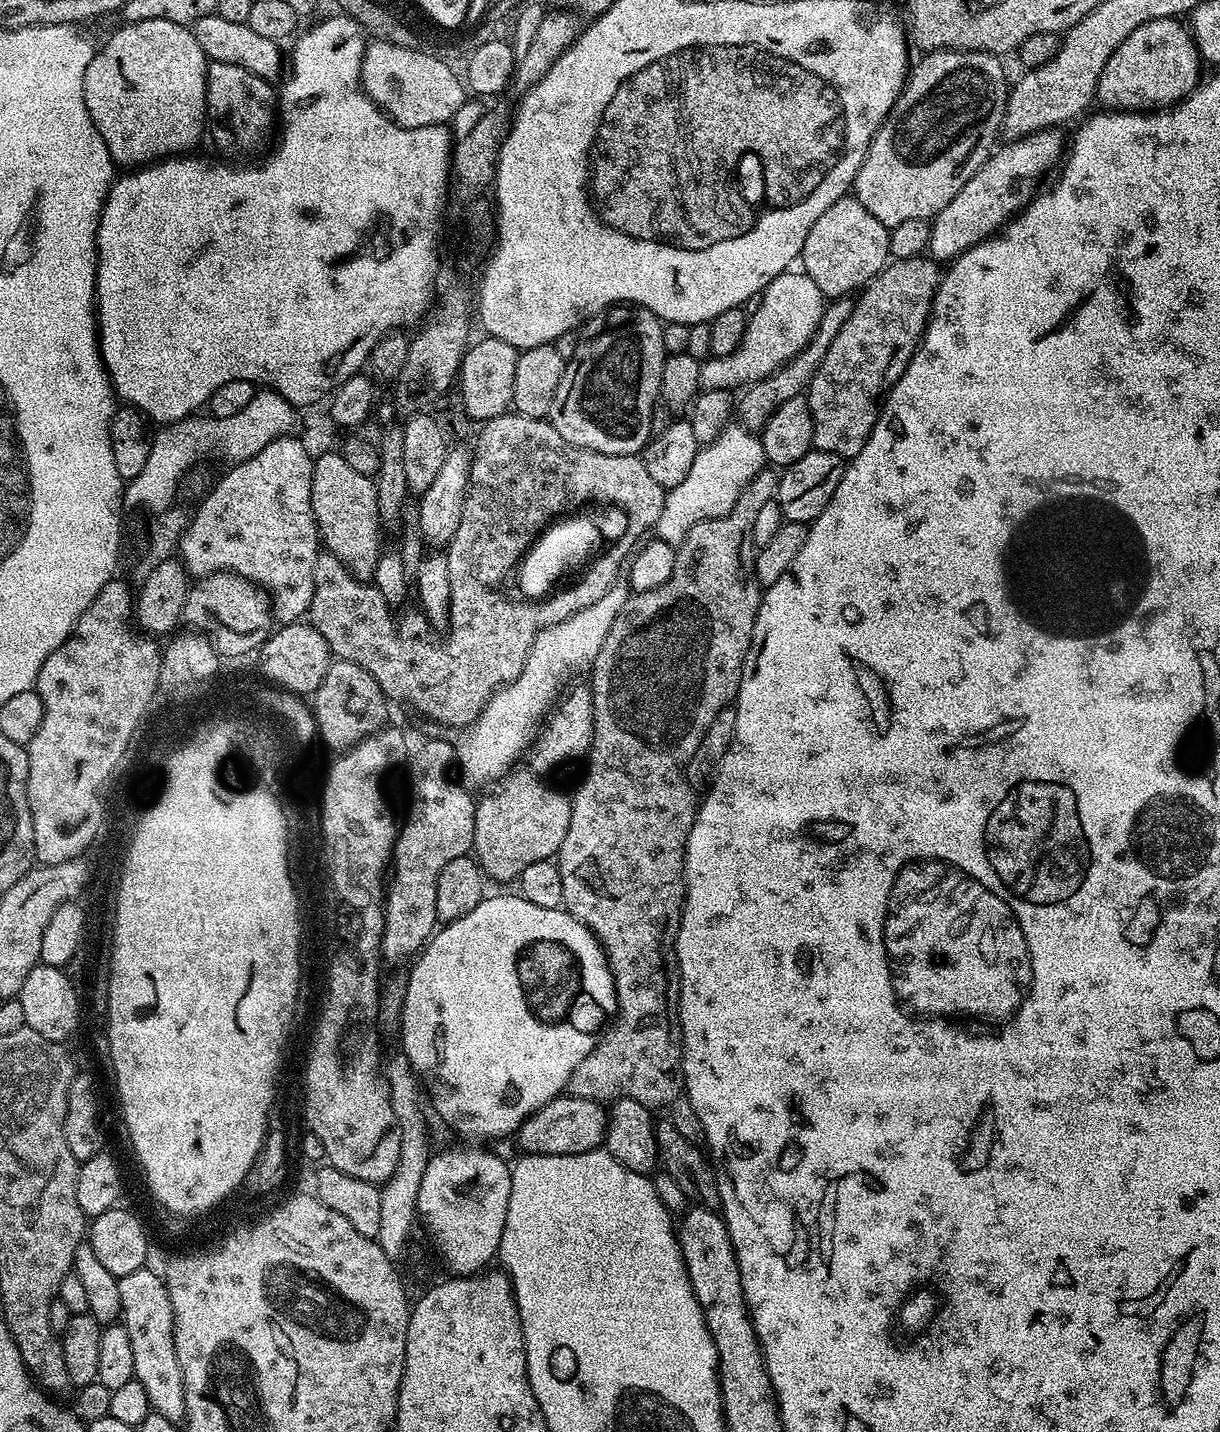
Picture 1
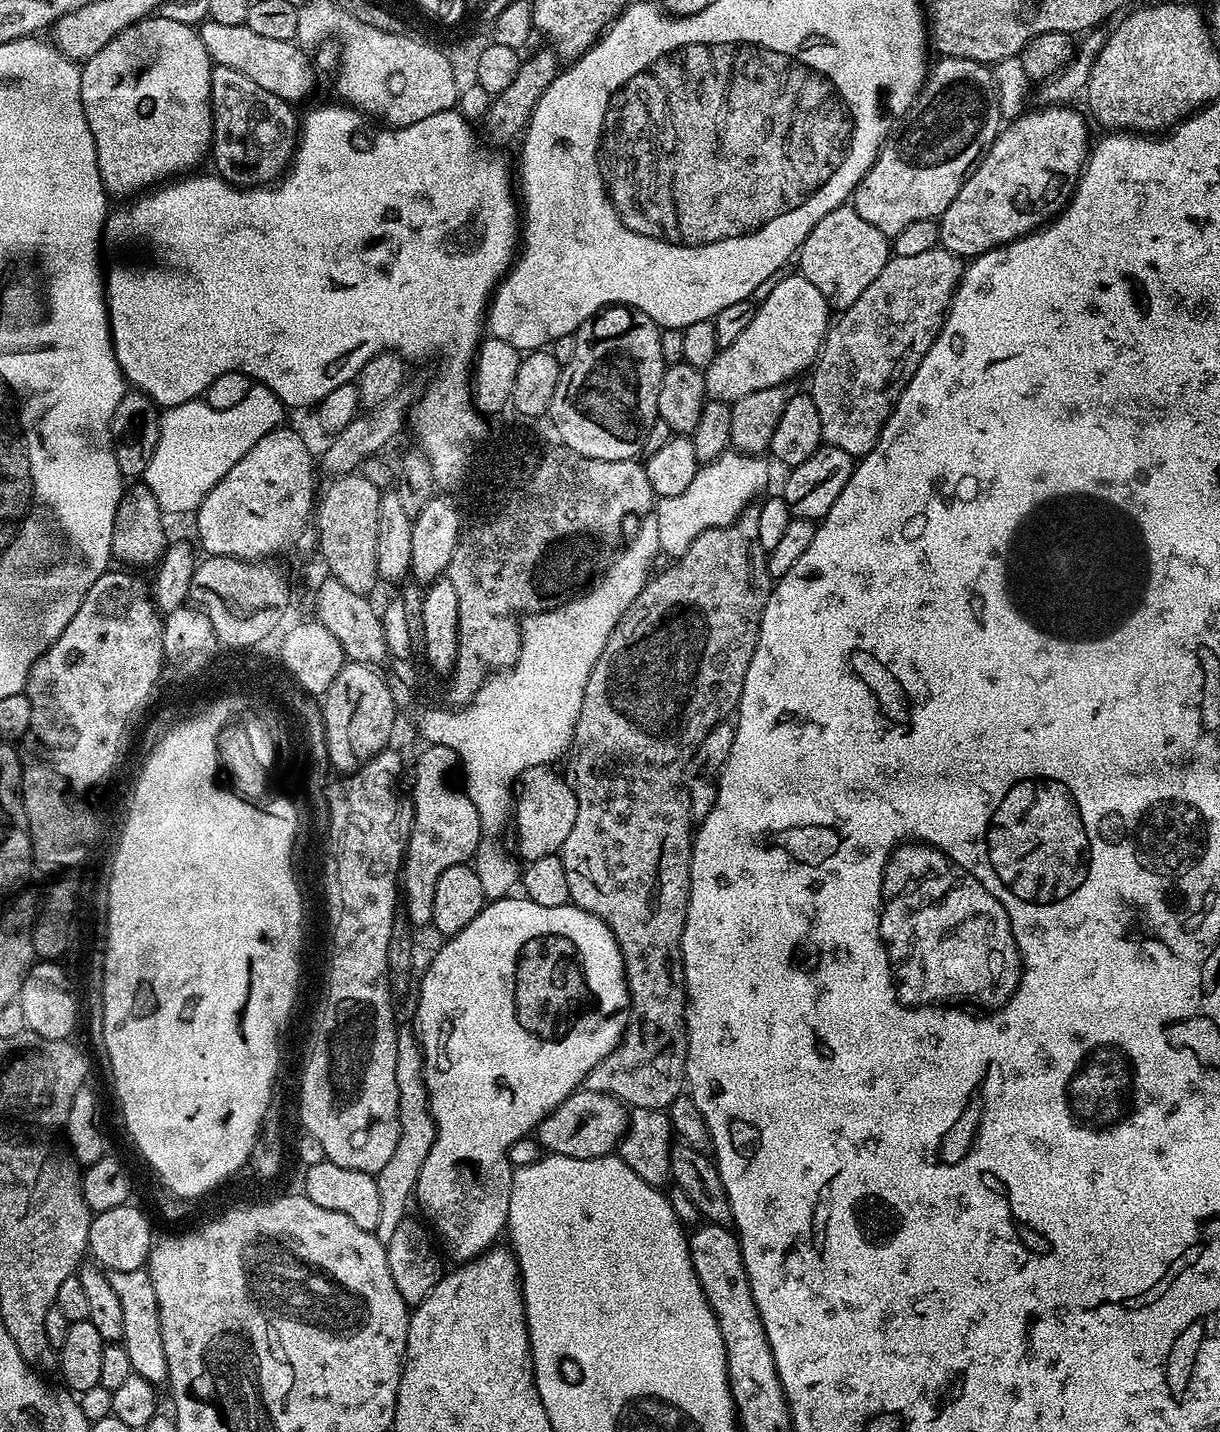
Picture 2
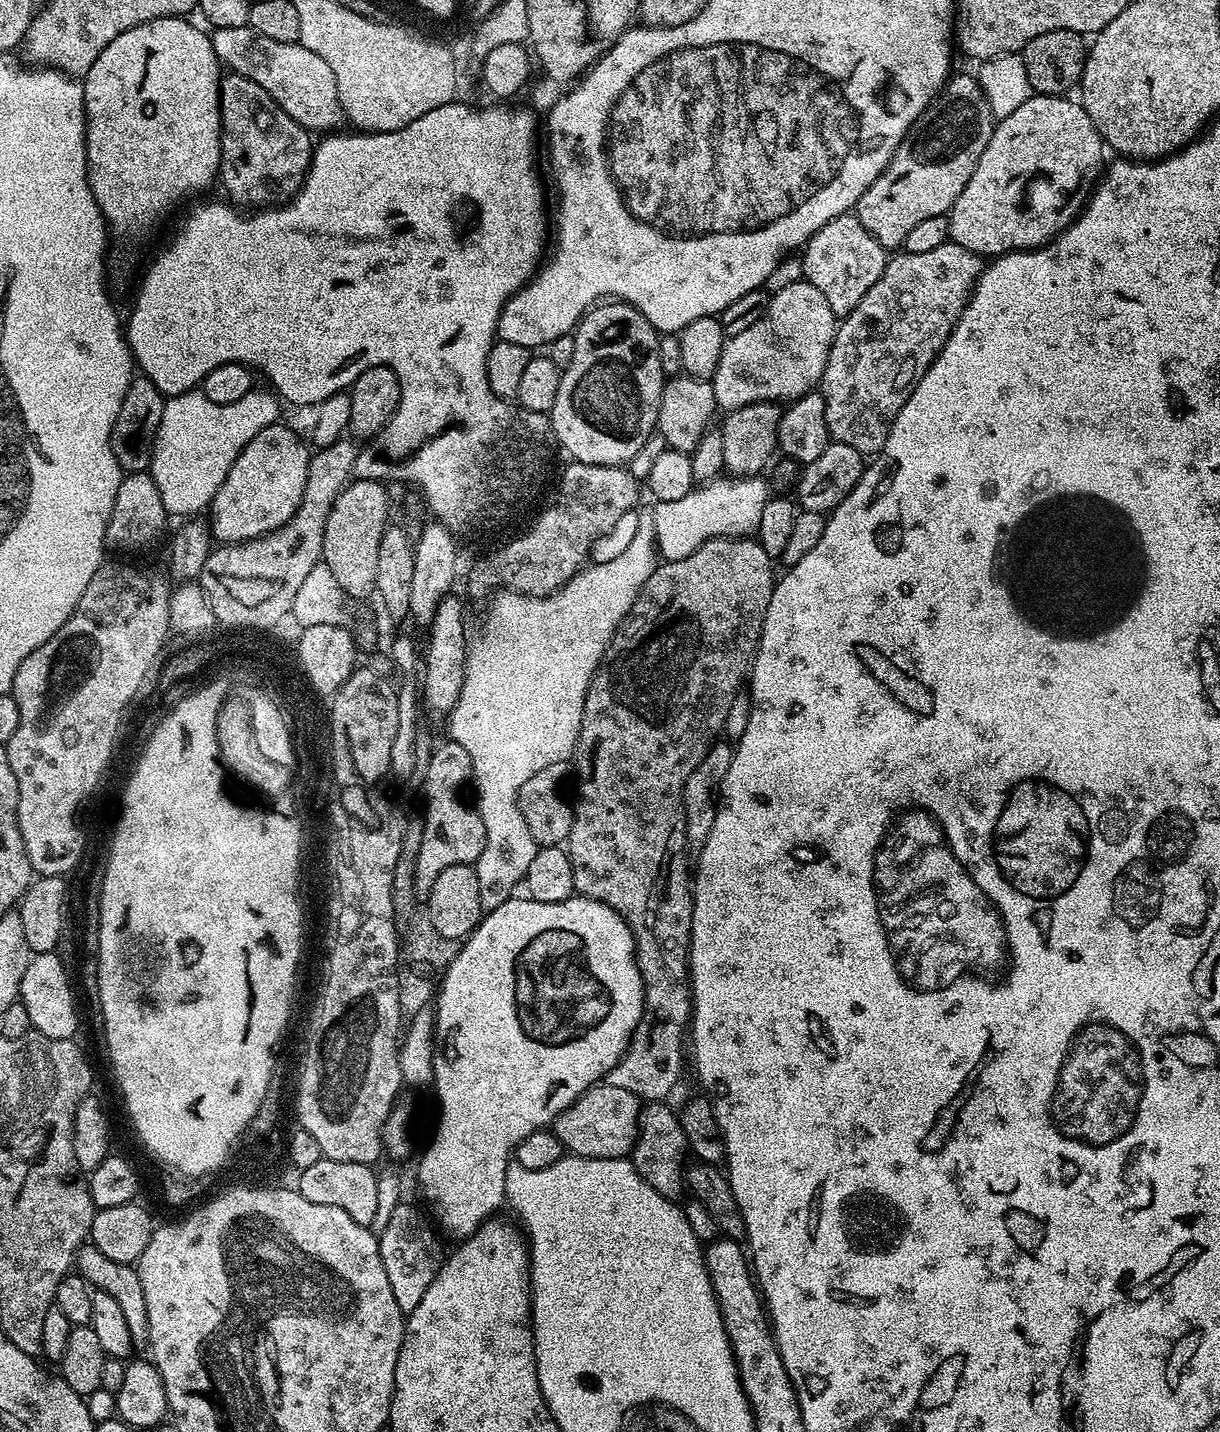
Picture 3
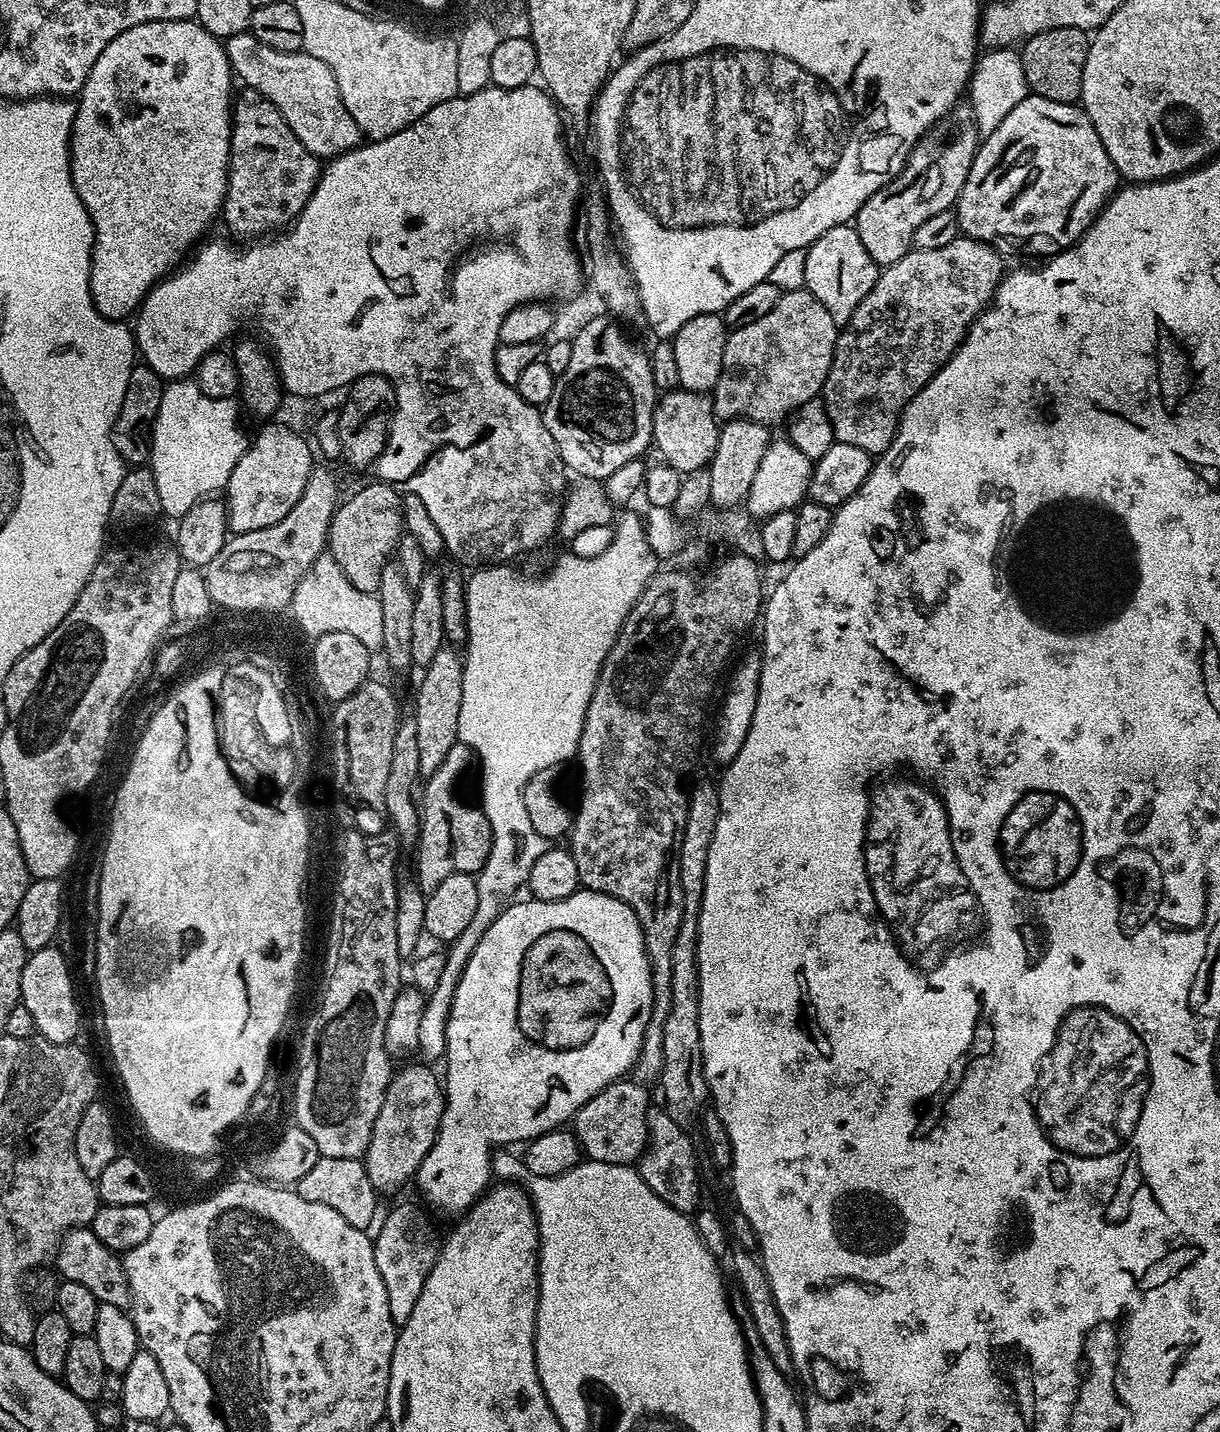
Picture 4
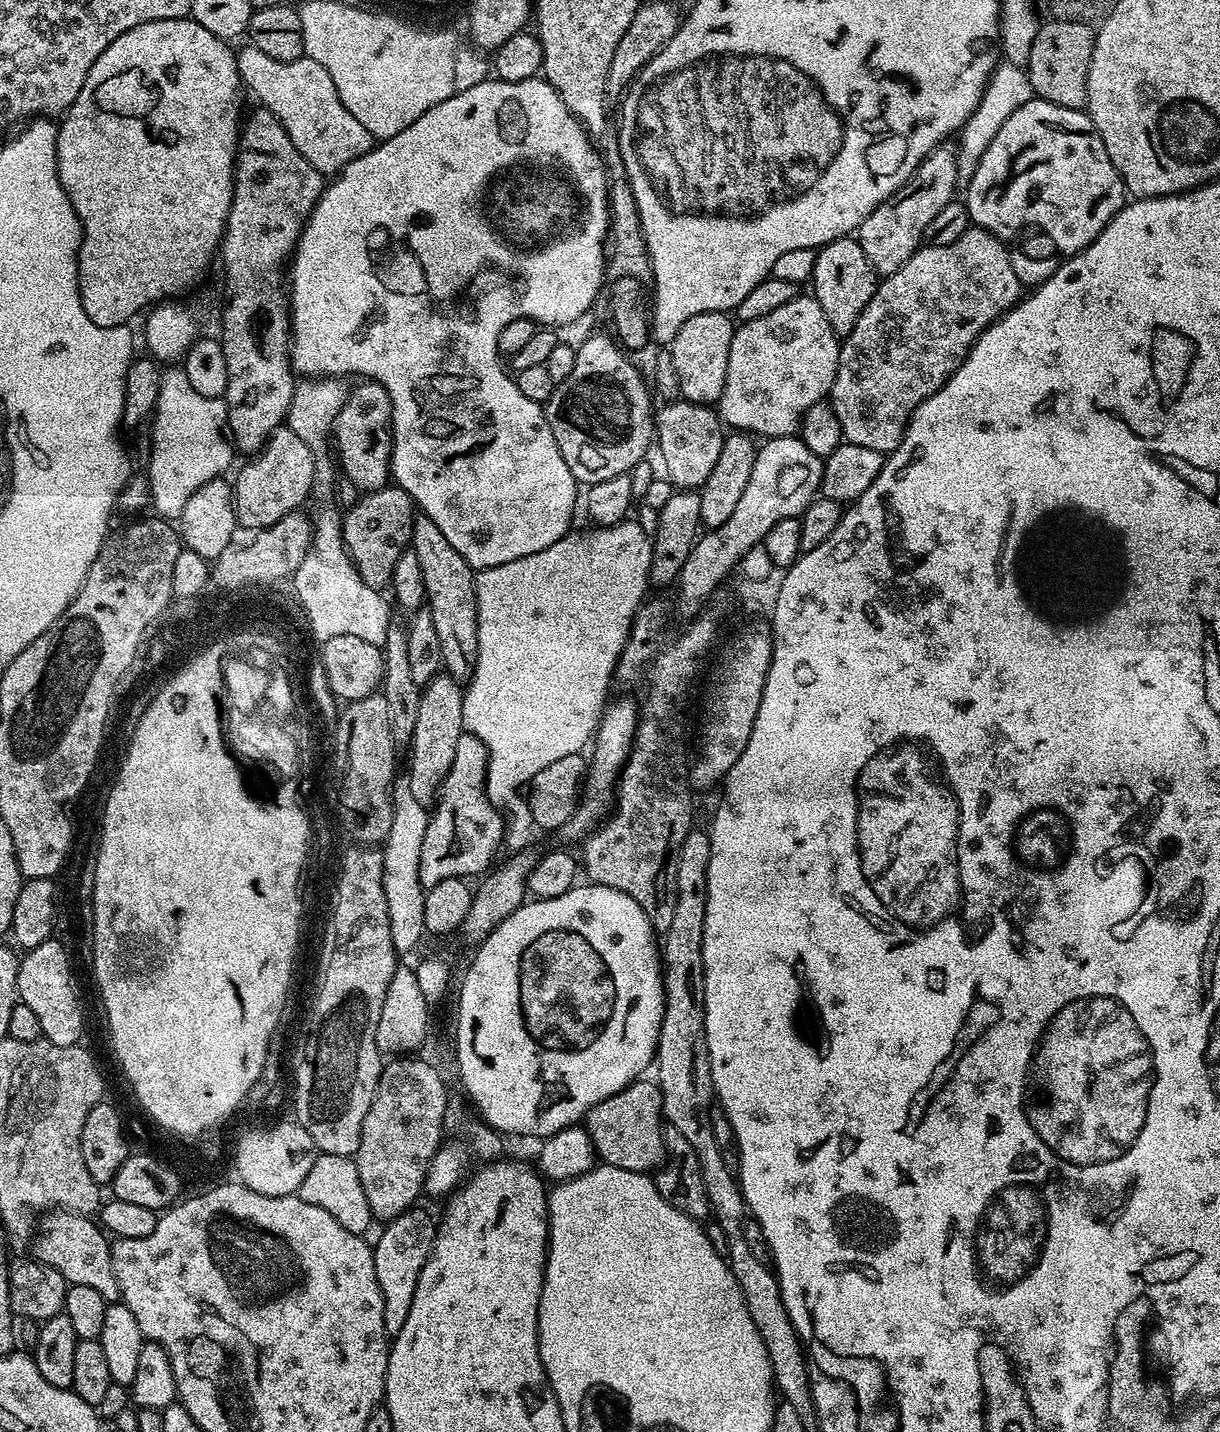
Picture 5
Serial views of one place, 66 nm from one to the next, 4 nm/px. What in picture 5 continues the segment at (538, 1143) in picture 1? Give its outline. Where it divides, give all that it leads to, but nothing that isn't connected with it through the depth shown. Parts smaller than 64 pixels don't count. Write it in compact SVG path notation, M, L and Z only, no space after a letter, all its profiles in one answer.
M637 1078L618 1090L618 1094L610 1094L610 1098L594 1105L586 1117L590 1142L603 1163L645 1174L659 1169L666 1159L665 1127L660 1086L648 1078Z

